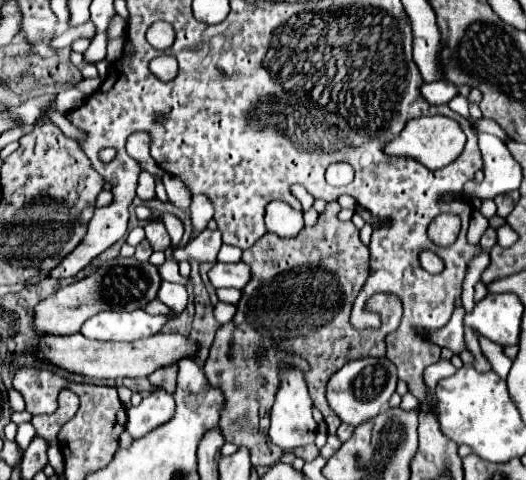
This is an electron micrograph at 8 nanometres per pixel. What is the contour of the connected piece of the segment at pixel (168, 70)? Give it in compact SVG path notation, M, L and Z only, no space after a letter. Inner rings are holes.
M158 56L150 62L150 70L162 82L168 82L177 76L178 63L173 56Z

